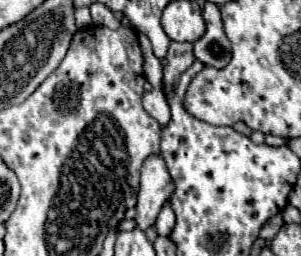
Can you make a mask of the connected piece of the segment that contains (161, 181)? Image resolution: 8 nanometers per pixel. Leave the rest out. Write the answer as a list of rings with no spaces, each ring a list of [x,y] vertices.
[[[151,155],[145,159],[140,171],[139,195],[137,195],[137,223],[139,229],[147,229],[155,223],[165,201],[171,199],[175,183],[167,175],[167,165],[161,155]]]

